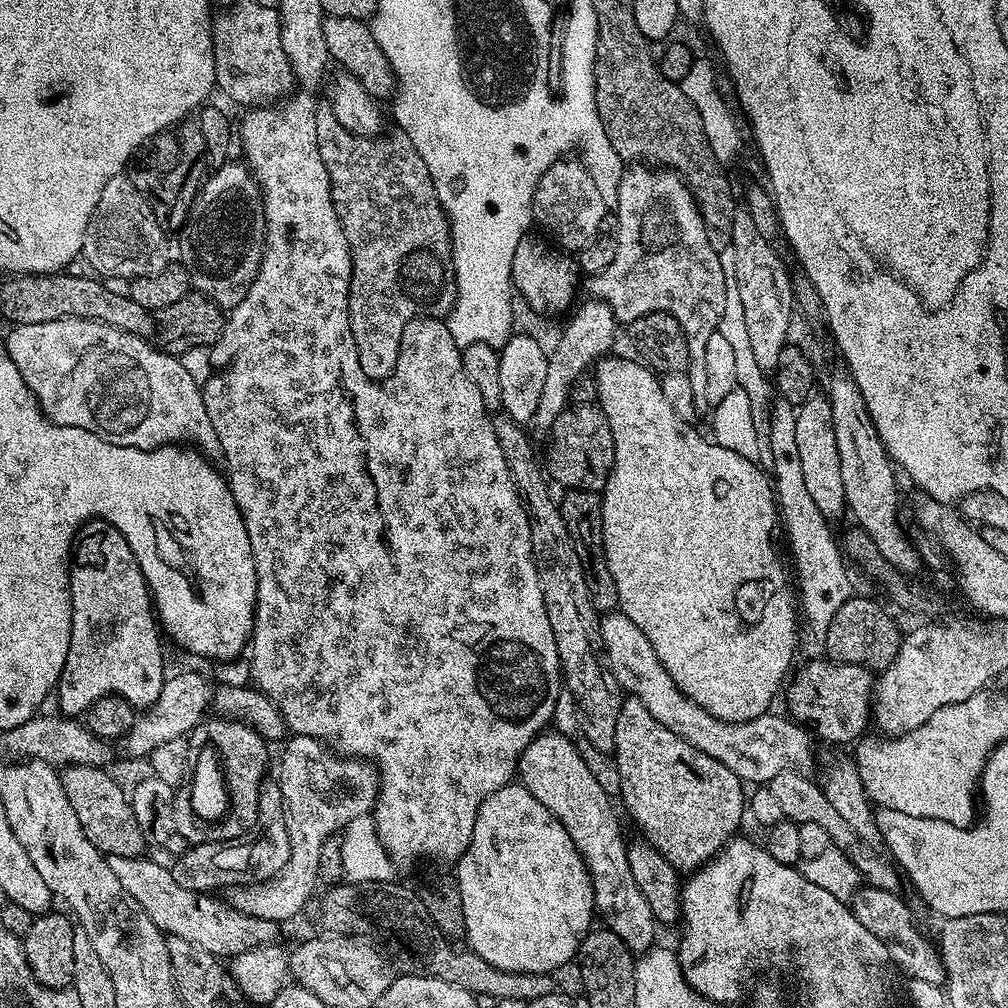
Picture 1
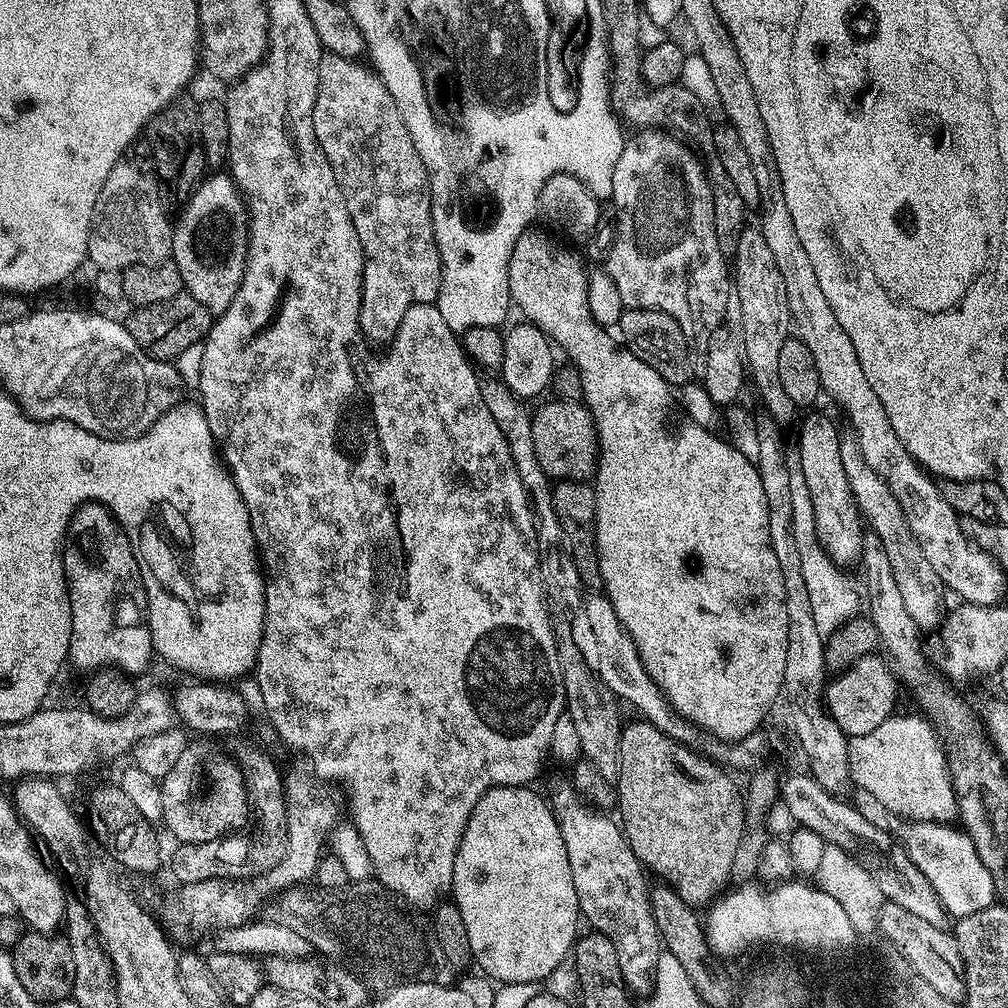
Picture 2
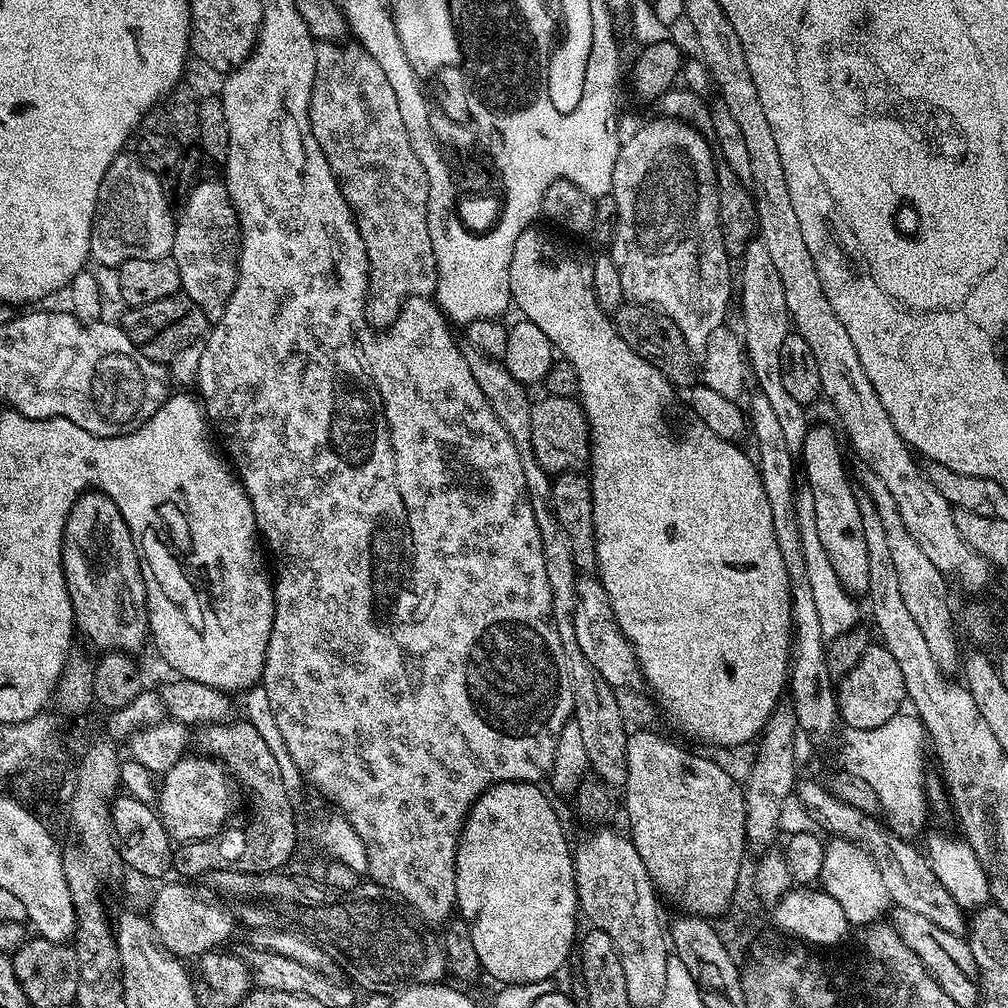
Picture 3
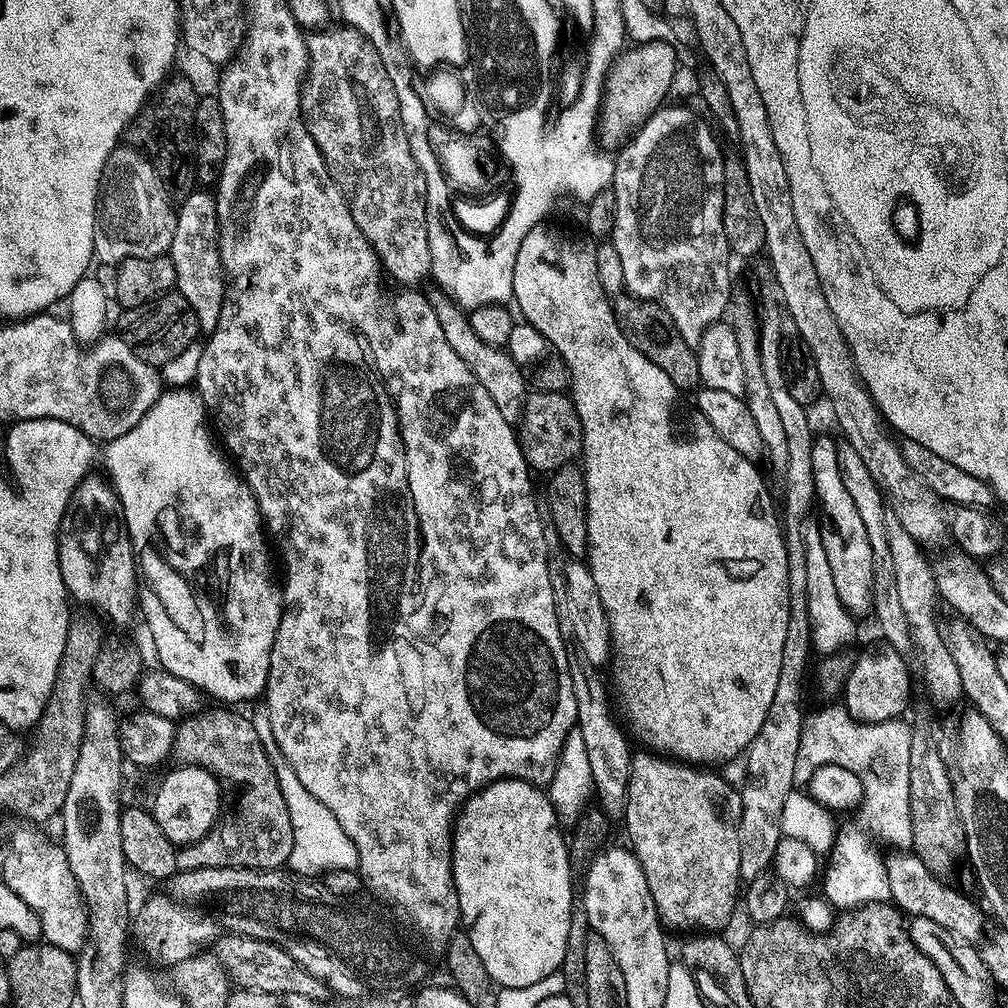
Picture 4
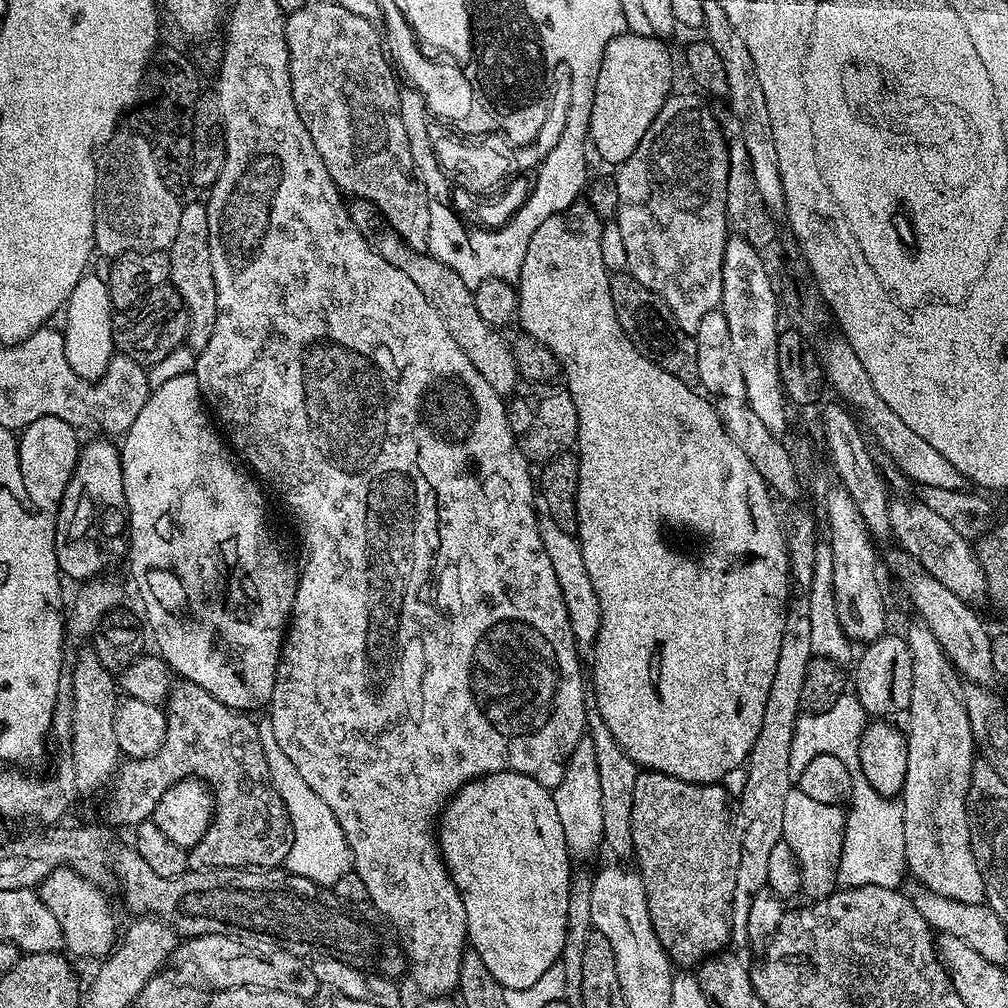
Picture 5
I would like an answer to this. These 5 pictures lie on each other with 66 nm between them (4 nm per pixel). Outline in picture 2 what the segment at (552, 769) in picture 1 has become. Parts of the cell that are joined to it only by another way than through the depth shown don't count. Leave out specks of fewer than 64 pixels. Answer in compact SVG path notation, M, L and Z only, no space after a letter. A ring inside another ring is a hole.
M560 784L553 790L550 795L550 807L554 818L558 822L558 826L562 830L562 842L566 842L566 858L570 866L570 874L574 878L574 890L578 894L578 906L580 907L580 915L585 921L592 923L591 927L595 931L601 932L602 935L608 936L614 942L614 950L618 950L618 966L622 966L622 978L629 989L636 990L636 988L647 989L652 981L652 977L656 971L656 963L662 951L662 941L660 938L660 931L656 929L654 922L654 914L650 910L650 902L648 901L649 883L644 882L645 871L642 869L640 860L634 854L634 850L628 845L627 838L624 837L621 825L615 819L611 820L608 816L603 816L596 808L591 808L574 789L568 784Z

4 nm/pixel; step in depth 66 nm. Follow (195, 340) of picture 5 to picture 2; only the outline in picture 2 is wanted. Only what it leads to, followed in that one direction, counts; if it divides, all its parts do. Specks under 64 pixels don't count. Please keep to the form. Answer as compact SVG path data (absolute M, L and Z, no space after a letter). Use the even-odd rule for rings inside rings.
M228 174L212 177L193 194L172 230L171 263L178 266L186 291L213 317L222 315L234 302L248 265L248 225L250 217L244 193Z

